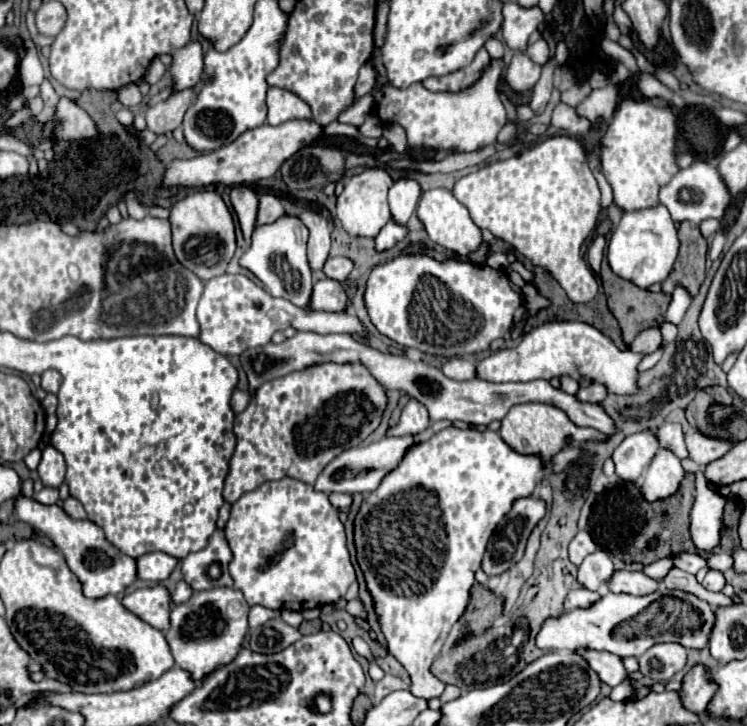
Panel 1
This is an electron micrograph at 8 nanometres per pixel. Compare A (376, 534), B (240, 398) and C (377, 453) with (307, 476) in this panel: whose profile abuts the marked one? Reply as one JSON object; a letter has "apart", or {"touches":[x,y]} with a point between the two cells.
{"A":"apart","B":{"touches":[247,405]},"C":{"touches":[334,457]}}

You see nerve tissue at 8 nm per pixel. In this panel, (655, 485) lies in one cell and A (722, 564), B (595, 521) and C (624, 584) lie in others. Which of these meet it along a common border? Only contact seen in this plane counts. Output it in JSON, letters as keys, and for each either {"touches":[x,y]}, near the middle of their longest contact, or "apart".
{"A":"apart","B":{"touches":[660,499]},"C":"apart"}

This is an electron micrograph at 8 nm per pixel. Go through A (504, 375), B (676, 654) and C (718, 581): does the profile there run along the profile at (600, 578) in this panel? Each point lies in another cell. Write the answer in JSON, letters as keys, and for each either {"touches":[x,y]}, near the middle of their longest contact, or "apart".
{"A":"apart","B":"apart","C":"apart"}

